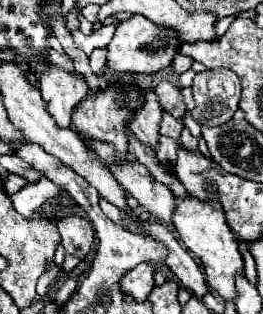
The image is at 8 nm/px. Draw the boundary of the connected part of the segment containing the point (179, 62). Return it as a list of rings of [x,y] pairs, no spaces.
[[[175,55],[171,69],[173,69],[177,75],[181,75],[181,73],[185,73],[187,69],[191,69],[191,65],[193,65],[193,59],[191,59],[191,57],[187,57],[187,55]]]

